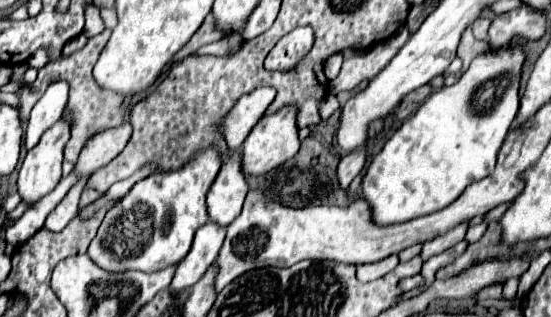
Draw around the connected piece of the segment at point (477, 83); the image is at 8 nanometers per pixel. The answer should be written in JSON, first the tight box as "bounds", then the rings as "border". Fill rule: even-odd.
{"bounds":[361,48,525,226],"border":[[[503,48],[493,54],[475,58],[457,84],[433,92],[419,106],[419,110],[411,118],[407,118],[399,126],[399,130],[385,142],[381,152],[373,156],[361,184],[365,202],[371,208],[371,218],[377,226],[401,224],[419,216],[427,216],[429,212],[441,210],[451,202],[455,202],[469,184],[493,172],[499,148],[519,108],[517,90],[519,90],[523,58],[525,56],[521,48],[515,50]]]}

